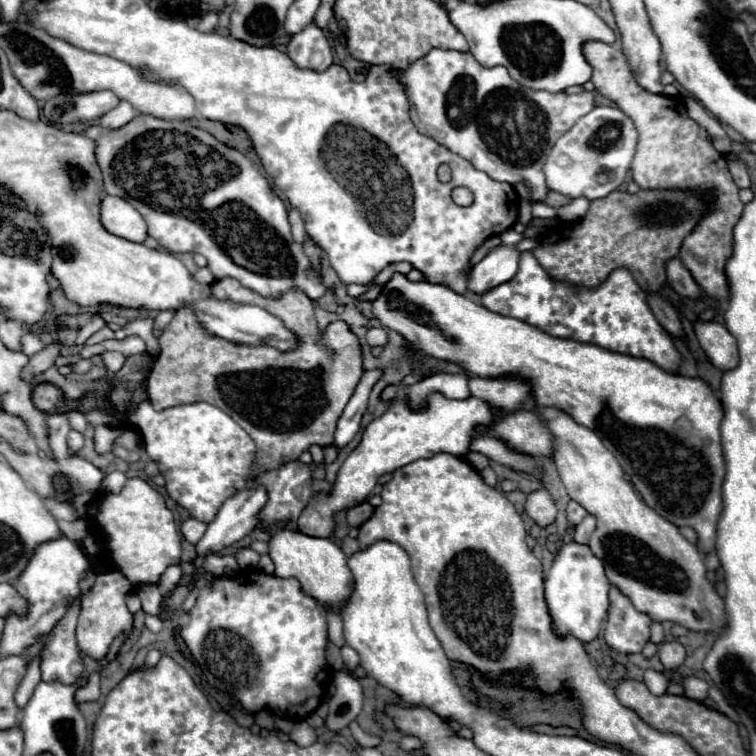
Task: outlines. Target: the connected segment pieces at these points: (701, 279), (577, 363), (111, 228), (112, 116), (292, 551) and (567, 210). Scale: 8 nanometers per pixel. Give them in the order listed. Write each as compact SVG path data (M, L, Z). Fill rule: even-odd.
M588 42L584 44L584 54L594 68L592 82L596 90L608 100L616 102L618 108L634 120L634 126L638 130L638 148L632 160L634 182L640 188L710 188L716 192L718 204L684 240L680 260L710 298L722 302L728 300L730 288L724 268L732 256L732 230L744 212L744 204L738 198L740 188L734 184L728 172L726 156L716 152L708 140L706 130L688 118L686 106L680 98L666 96L664 100L662 94L652 94L636 82L628 58L620 48L602 42Z
M392 274L392 278L382 286L382 292L376 296L376 300L370 302L372 304L372 314L382 322L382 326L400 332L406 340L410 340L412 344L420 346L420 350L424 350L426 354L440 358L440 360L448 360L448 362L456 362L458 366L462 366L468 374L474 376L484 376L484 378L492 378L492 376L504 376L504 374L518 374L526 380L532 382L532 396L536 398L536 402L544 408L558 408L558 410L566 410L578 424L592 428L604 442L604 446L618 458L620 466L624 468L624 472L630 476L632 484L636 486L636 490L642 494L644 502L654 508L662 518L666 518L668 522L676 524L676 526L692 526L698 532L700 538L700 550L702 552L710 552L714 548L716 542L716 516L720 516L720 484L724 484L724 452L720 452L720 420L724 418L724 408L720 408L720 398L716 396L716 392L702 380L702 378L688 378L688 376L680 376L680 374L672 374L662 370L660 366L652 364L650 360L644 358L634 358L628 354L618 354L618 352L610 352L604 350L600 346L594 344L582 344L582 342L574 342L574 340L562 340L562 338L554 338L548 336L546 332L516 320L516 318L508 318L508 316L500 316L494 314L490 310L486 310L480 302L470 300L464 294L456 294L454 290L450 290L444 284L432 284L432 282L412 282L406 278L406 274ZM680 420L686 420L686 428L678 426Z
M106 194L102 200L100 222L114 236L126 238L130 242L144 242L146 238L146 222L132 204L128 204L120 196Z
M120 102L114 110L110 110L108 114L104 114L104 116L100 118L100 126L102 126L102 128L122 128L122 126L128 124L132 118L136 118L136 110L132 108L132 104Z
M278 528L270 542L270 558L276 566L276 576L280 578L298 578L302 588L314 596L320 604L328 608L340 608L340 604L350 596L352 592L352 574L346 564L346 554L328 538L314 538L304 536L300 530L290 528Z
M576 198L576 200L572 200L570 204L566 204L566 206L560 206L560 208L558 208L558 218L568 220L568 222L580 220L580 218L586 214L588 206L590 206L590 202L588 202L586 198Z

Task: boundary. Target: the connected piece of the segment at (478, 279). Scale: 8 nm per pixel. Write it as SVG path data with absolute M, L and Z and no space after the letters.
M512 228L500 234L502 244L490 250L484 256L484 260L478 262L468 274L468 294L470 296L482 296L490 292L492 288L514 278L518 270L518 258L520 258L520 252L514 248L514 244L520 242L522 238L524 236Z

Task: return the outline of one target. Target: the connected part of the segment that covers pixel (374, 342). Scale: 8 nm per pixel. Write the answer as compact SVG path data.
M370 328L366 334L366 342L370 346L386 346L388 344L388 332L384 328Z

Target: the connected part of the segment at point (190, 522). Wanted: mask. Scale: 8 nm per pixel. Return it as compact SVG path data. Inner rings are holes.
M188 518L186 522L182 522L182 536L188 540L188 542L192 542L192 544L196 544L202 536L204 536L204 532L206 532L206 522L202 522L202 520L196 520L196 518Z

